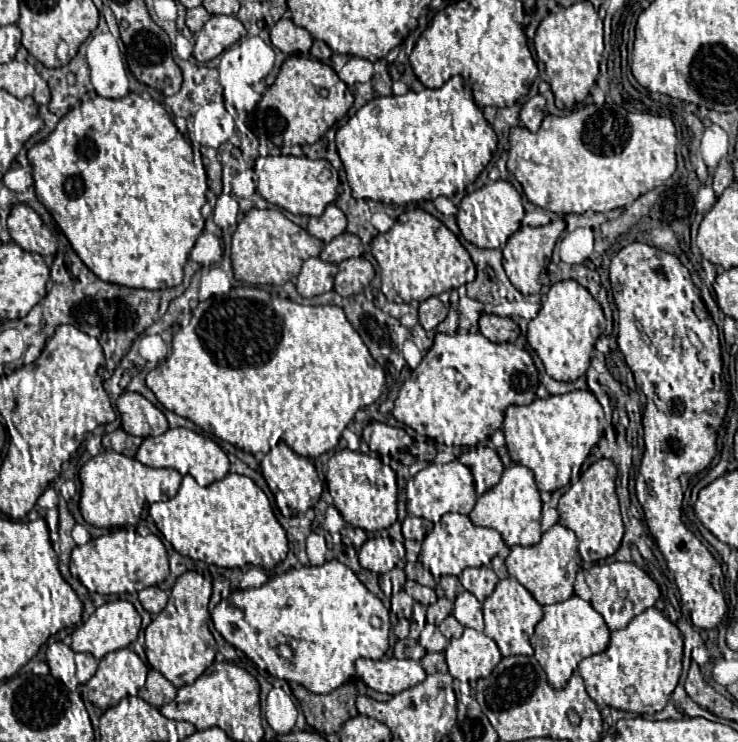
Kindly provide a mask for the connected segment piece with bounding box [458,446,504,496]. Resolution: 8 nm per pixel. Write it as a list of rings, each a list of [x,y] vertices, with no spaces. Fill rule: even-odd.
[[[482,446],[482,448],[472,448],[466,450],[460,458],[462,464],[468,464],[474,476],[474,486],[476,486],[476,494],[482,496],[484,492],[488,492],[490,488],[494,488],[498,484],[498,480],[502,478],[504,466],[496,454],[496,450]]]

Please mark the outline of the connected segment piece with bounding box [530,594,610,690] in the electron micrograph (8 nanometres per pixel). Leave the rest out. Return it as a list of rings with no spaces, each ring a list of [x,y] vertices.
[[[576,594],[564,602],[544,606],[544,618],[538,622],[536,632],[530,638],[534,648],[534,658],[542,664],[550,686],[556,690],[566,686],[580,660],[604,652],[608,640],[610,640],[610,630],[604,618],[590,606],[590,602],[582,600]]]

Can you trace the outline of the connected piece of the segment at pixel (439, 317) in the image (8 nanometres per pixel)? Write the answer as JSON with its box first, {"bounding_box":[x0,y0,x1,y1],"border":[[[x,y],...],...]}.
{"bounding_box":[420,296,448,330],"border":[[[436,296],[424,300],[420,304],[420,326],[424,330],[434,330],[448,314],[448,306],[442,304]]]}

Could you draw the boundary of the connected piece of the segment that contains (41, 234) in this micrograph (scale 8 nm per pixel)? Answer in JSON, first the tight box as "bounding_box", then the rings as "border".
{"bounding_box":[8,206,58,258],"border":[[[14,206],[8,218],[8,230],[12,240],[26,252],[38,252],[40,256],[54,258],[58,252],[56,236],[44,226],[40,216],[30,206]]]}

